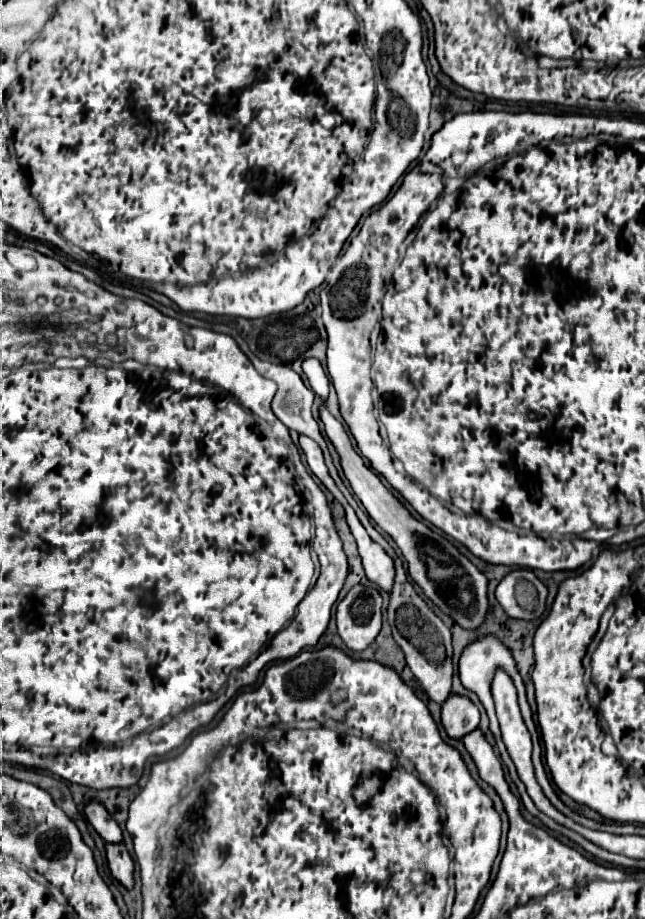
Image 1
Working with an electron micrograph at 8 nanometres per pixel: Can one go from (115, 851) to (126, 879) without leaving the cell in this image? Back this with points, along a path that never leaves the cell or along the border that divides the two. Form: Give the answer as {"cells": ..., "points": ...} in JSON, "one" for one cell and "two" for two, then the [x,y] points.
{"cells":"one","points":[[120,862]]}

